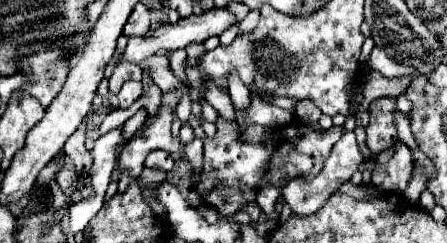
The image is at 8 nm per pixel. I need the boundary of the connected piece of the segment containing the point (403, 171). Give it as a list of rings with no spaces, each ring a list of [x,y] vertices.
[[[397,142],[395,156],[387,164],[375,166],[375,170],[371,172],[371,182],[385,192],[403,194],[411,180],[411,172],[413,172],[411,150],[403,142]]]

